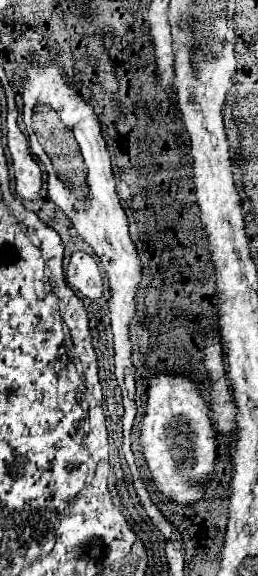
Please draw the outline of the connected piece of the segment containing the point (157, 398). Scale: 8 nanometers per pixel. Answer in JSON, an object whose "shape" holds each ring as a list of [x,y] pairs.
{"shape":[[[158,374],[152,378],[140,440],[158,490],[180,504],[196,502],[202,496],[200,486],[214,472],[216,436],[208,406],[188,378],[176,374]]]}

